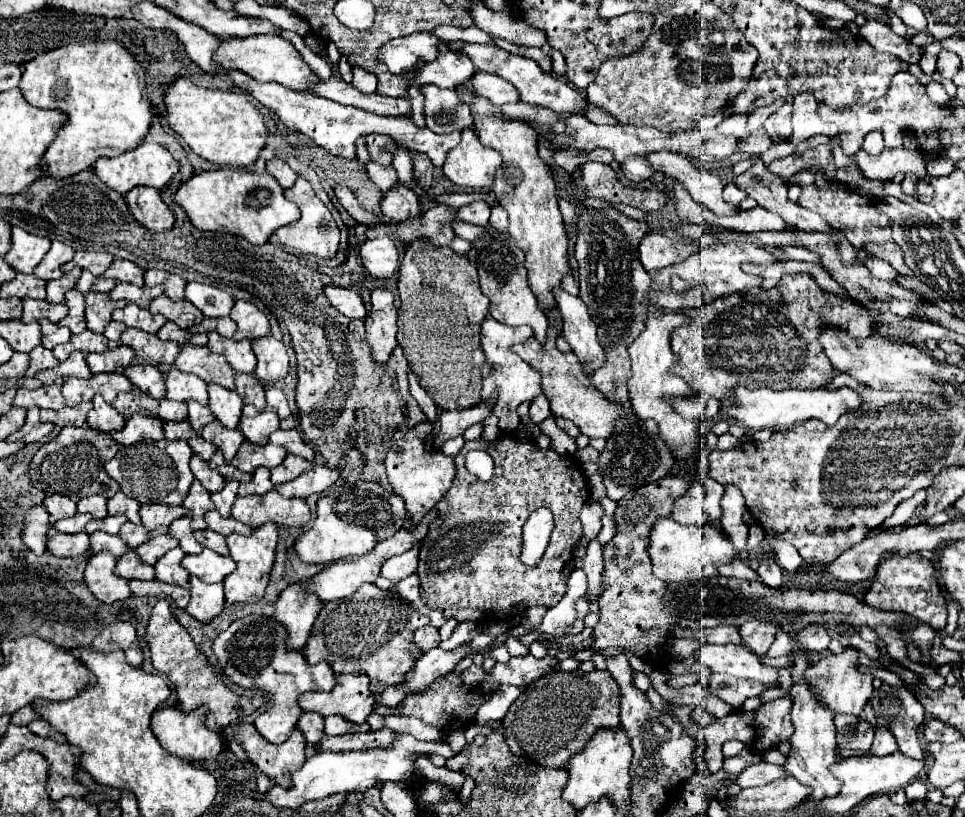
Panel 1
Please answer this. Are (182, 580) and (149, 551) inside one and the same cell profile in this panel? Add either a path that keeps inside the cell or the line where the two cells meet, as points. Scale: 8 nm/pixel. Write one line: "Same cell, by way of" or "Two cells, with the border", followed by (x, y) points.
Two cells, with the border (154, 565), (166, 552), (177, 548), (179, 545)

